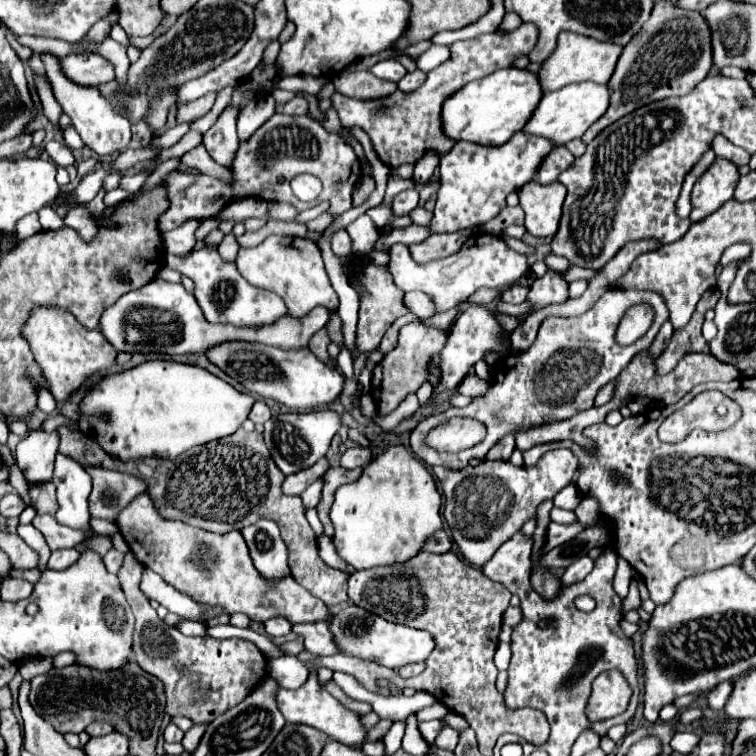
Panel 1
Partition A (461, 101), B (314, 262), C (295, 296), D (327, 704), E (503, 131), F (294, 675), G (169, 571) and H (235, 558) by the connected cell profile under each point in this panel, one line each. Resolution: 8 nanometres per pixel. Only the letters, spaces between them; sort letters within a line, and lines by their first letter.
A E
B C
D
F
G H

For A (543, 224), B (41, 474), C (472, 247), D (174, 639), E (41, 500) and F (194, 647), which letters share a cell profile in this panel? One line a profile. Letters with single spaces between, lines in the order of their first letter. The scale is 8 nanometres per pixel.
A
B
C
D F
E

